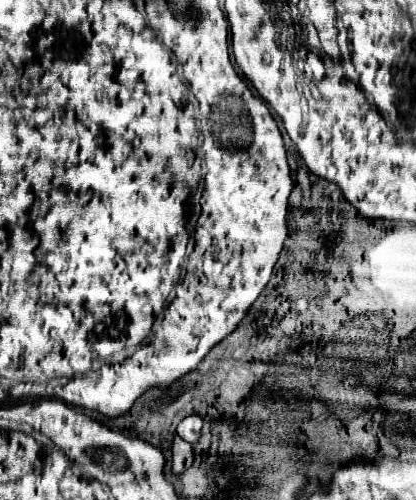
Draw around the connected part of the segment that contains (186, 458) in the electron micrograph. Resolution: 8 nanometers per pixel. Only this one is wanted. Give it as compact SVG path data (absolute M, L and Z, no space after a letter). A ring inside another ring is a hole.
M175 436L175 440L173 440L173 472L183 474L187 468L193 466L193 460L195 460L193 446L187 444L185 440L181 440L179 436Z

